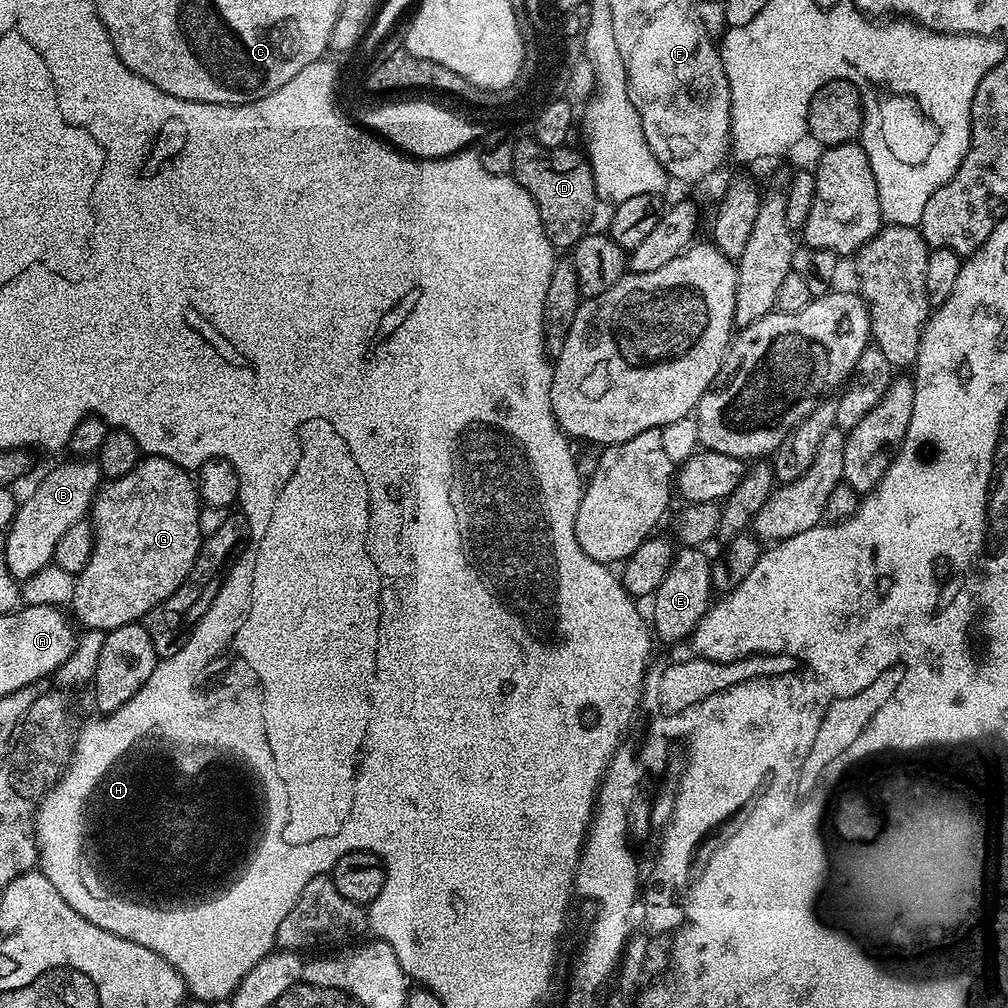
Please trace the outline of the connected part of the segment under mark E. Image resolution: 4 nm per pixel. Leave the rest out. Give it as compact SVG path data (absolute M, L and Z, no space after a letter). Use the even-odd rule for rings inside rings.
M681 547L672 557L672 565L670 570L666 570L666 578L662 578L662 586L658 586L650 600L655 639L659 643L661 640L664 646L688 639L698 622L708 613L713 600L712 564L707 554L700 548Z

